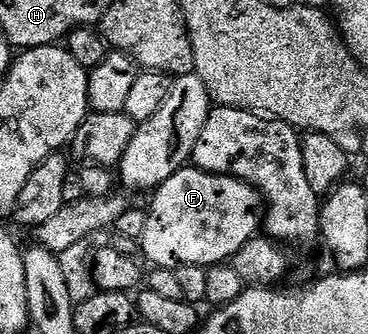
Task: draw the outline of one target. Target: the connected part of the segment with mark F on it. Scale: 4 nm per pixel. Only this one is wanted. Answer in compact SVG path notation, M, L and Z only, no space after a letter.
M184 168L169 176L169 180L160 184L150 198L151 210L146 211L141 254L155 268L175 271L179 266L210 268L226 263L261 230L258 191L227 174Z

